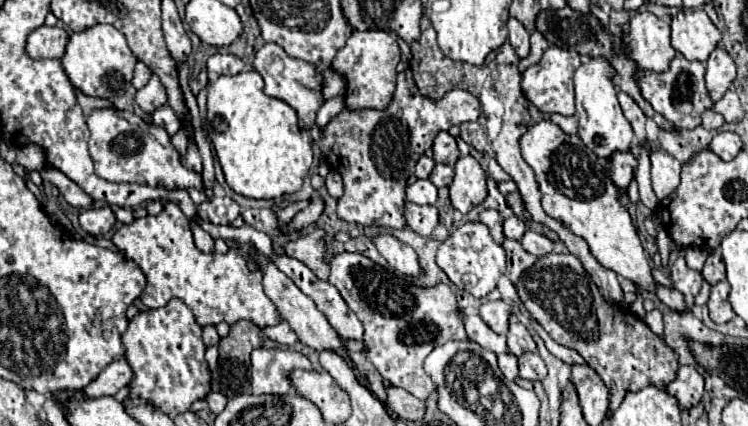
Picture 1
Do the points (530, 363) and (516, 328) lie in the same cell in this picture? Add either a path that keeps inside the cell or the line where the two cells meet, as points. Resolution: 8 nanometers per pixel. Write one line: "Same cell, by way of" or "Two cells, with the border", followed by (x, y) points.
Two cells, with the border (518, 357), (521, 357), (523, 354), (526, 353), (538, 352)

